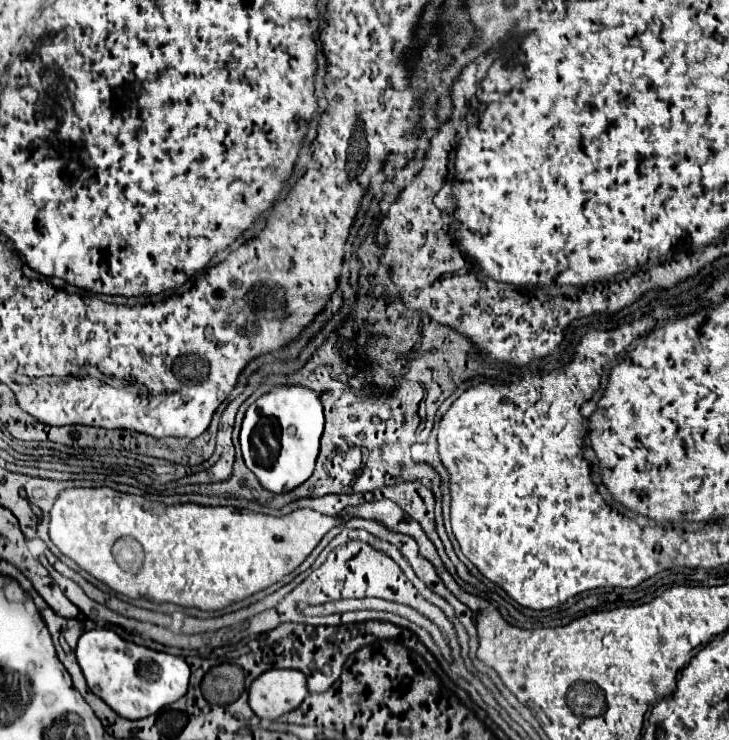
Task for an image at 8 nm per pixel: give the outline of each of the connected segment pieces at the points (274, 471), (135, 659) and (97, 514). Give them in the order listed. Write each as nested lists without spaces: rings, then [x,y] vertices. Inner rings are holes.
[[[277,386],[273,392],[261,396],[253,406],[249,406],[243,426],[241,426],[241,452],[247,468],[257,476],[261,486],[273,494],[285,494],[301,486],[315,468],[315,458],[319,454],[319,438],[323,434],[323,406],[319,396],[303,386]]]
[[[107,628],[89,630],[79,638],[77,662],[87,678],[91,692],[95,692],[111,710],[127,720],[145,718],[163,706],[177,702],[185,696],[189,686],[189,666],[185,658],[125,642]]]
[[[67,488],[53,504],[49,534],[65,556],[119,594],[211,612],[241,602],[293,572],[337,522],[339,518],[307,508],[271,518],[223,506],[165,506],[111,488]],[[121,536],[133,536],[145,548],[147,560],[137,574],[123,572],[113,562],[111,546]]]

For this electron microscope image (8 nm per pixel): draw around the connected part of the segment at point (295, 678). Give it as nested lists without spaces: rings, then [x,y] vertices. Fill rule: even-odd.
[[[267,670],[249,686],[249,706],[261,720],[277,720],[305,698],[307,678],[299,670]]]

